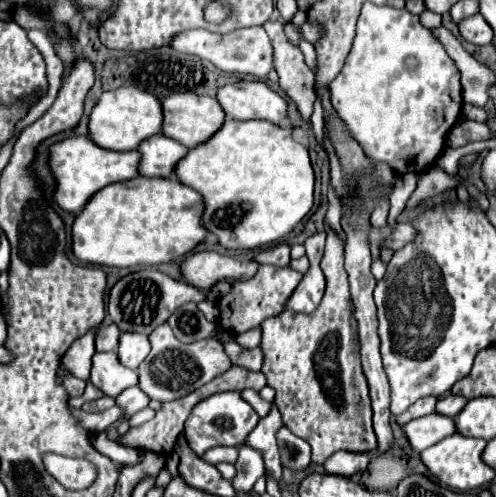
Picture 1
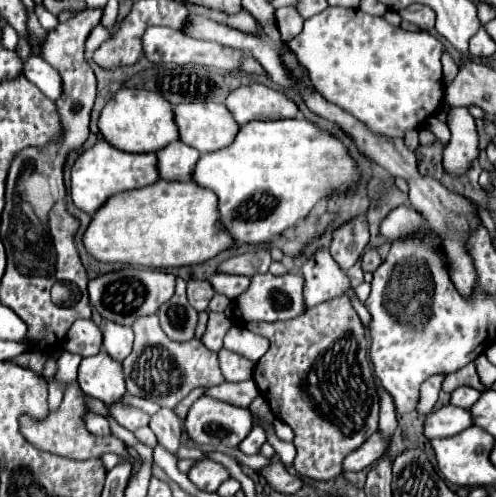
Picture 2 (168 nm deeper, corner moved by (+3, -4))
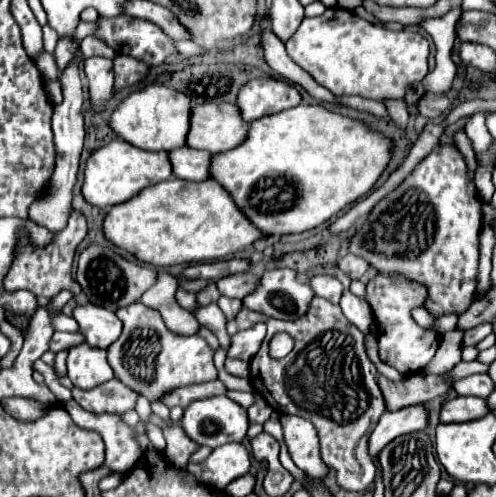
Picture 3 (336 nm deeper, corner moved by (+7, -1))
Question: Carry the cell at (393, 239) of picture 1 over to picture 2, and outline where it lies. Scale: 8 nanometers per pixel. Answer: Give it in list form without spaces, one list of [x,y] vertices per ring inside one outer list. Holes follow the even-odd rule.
[[[369,249],[361,257],[361,269],[363,271],[375,271],[379,267],[379,253],[375,249]]]

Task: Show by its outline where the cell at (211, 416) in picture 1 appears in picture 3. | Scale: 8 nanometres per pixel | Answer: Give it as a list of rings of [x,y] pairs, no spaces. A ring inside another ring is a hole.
[[[211,396],[211,398],[191,402],[185,408],[185,418],[181,418],[181,426],[185,434],[199,446],[217,448],[227,442],[239,442],[245,436],[249,422],[247,422],[247,410],[241,408],[237,402],[233,402],[227,396]]]

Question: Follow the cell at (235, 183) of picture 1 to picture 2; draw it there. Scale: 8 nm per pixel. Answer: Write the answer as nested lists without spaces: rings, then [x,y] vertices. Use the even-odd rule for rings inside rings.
[[[279,119],[279,121],[249,121],[241,127],[235,141],[215,153],[201,155],[197,163],[195,181],[211,189],[219,199],[221,223],[229,233],[241,243],[269,243],[279,237],[285,229],[295,227],[295,223],[311,213],[311,209],[325,197],[347,195],[355,191],[361,181],[361,171],[357,161],[349,155],[341,139],[307,119]]]

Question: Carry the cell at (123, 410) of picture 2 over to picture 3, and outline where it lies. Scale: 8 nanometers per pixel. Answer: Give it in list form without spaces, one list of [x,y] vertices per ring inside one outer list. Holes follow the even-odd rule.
[[[117,378],[93,388],[93,390],[79,390],[73,388],[75,402],[93,414],[125,414],[135,408],[137,394],[129,390]]]

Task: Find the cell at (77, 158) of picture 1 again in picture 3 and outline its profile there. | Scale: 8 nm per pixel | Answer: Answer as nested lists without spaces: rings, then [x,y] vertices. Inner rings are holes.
[[[115,138],[111,144],[95,150],[89,156],[89,160],[85,164],[81,194],[89,204],[99,206],[99,208],[107,208],[107,206],[115,206],[119,202],[133,198],[141,188],[163,182],[169,176],[171,176],[171,164],[169,164],[167,152],[159,154],[159,152],[141,150],[141,148],[127,144],[121,138]]]

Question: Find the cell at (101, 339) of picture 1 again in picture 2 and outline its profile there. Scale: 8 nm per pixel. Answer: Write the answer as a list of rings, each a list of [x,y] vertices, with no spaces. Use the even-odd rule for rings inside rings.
[[[79,319],[67,331],[63,347],[65,351],[77,353],[81,357],[97,355],[101,351],[101,329],[89,319]]]

